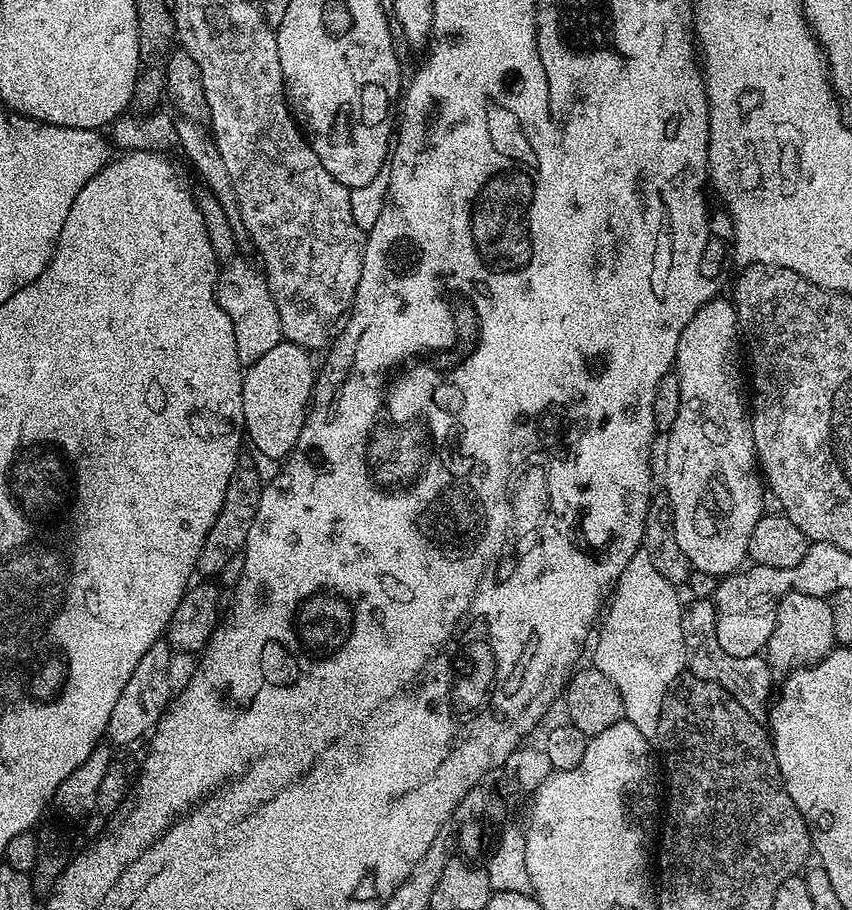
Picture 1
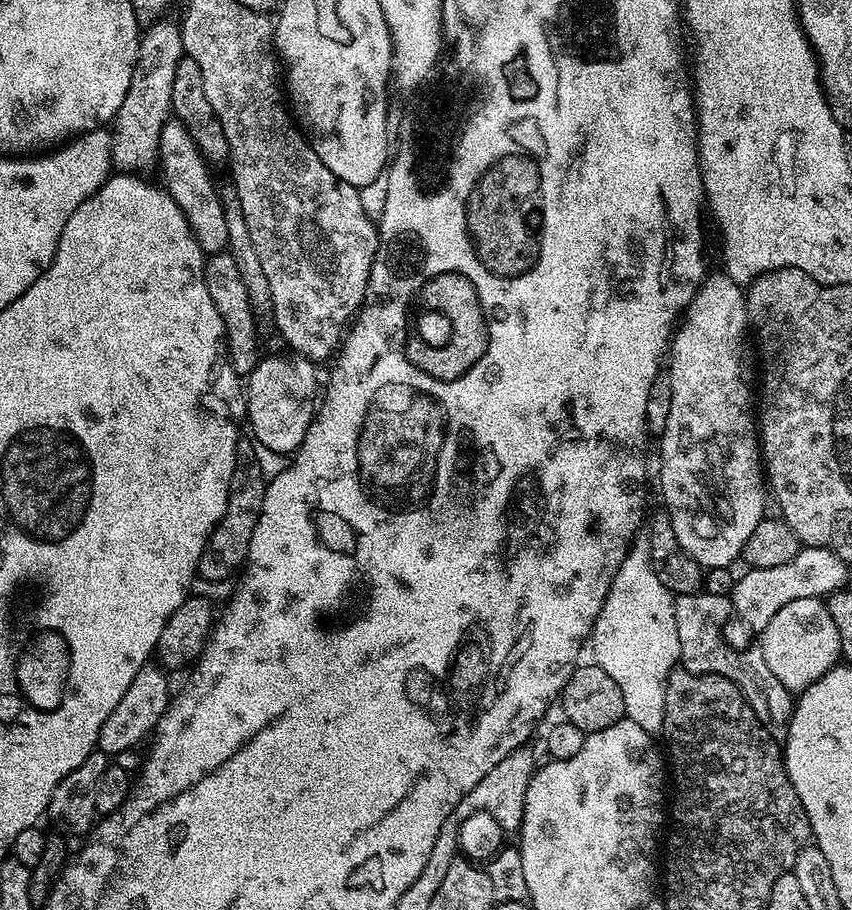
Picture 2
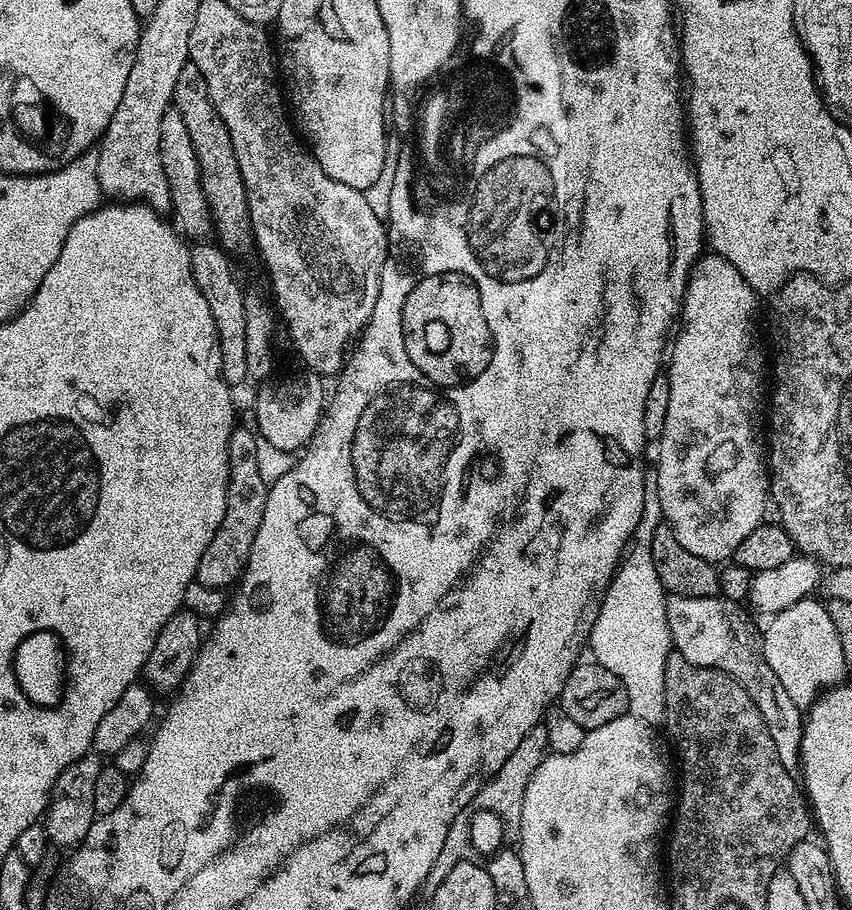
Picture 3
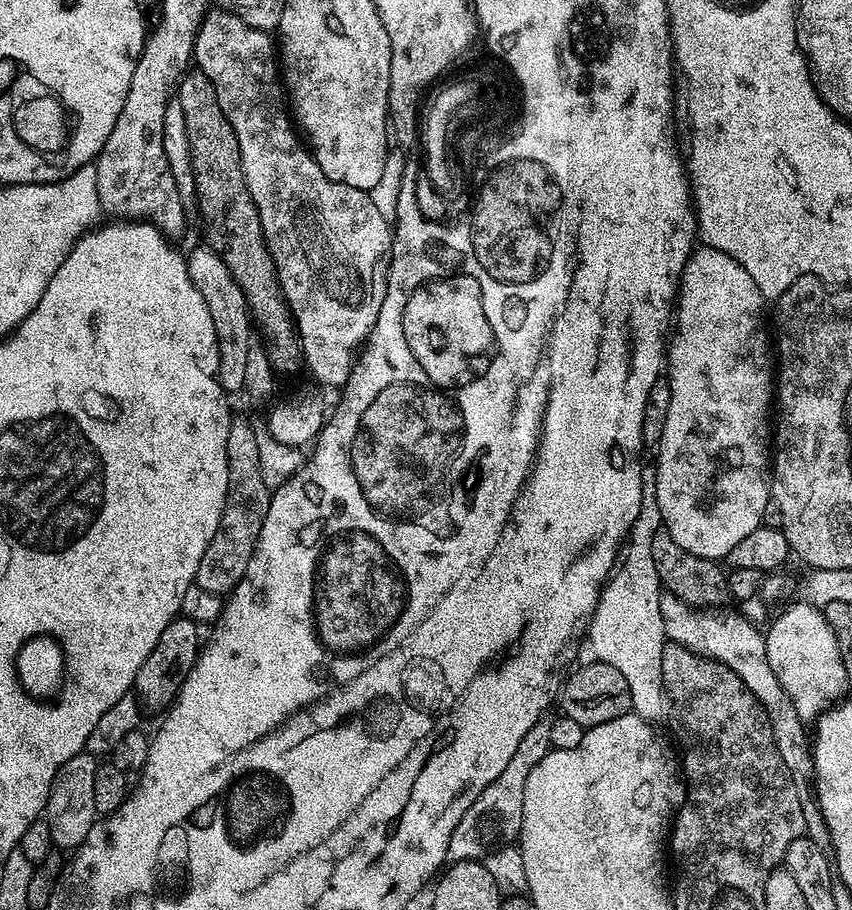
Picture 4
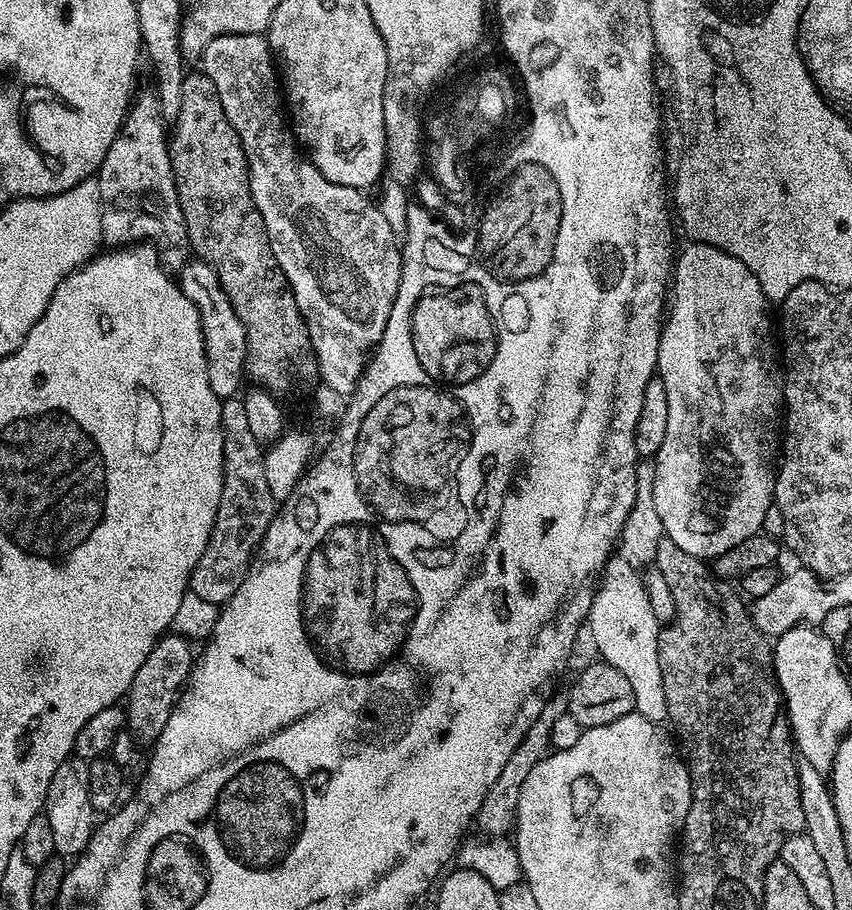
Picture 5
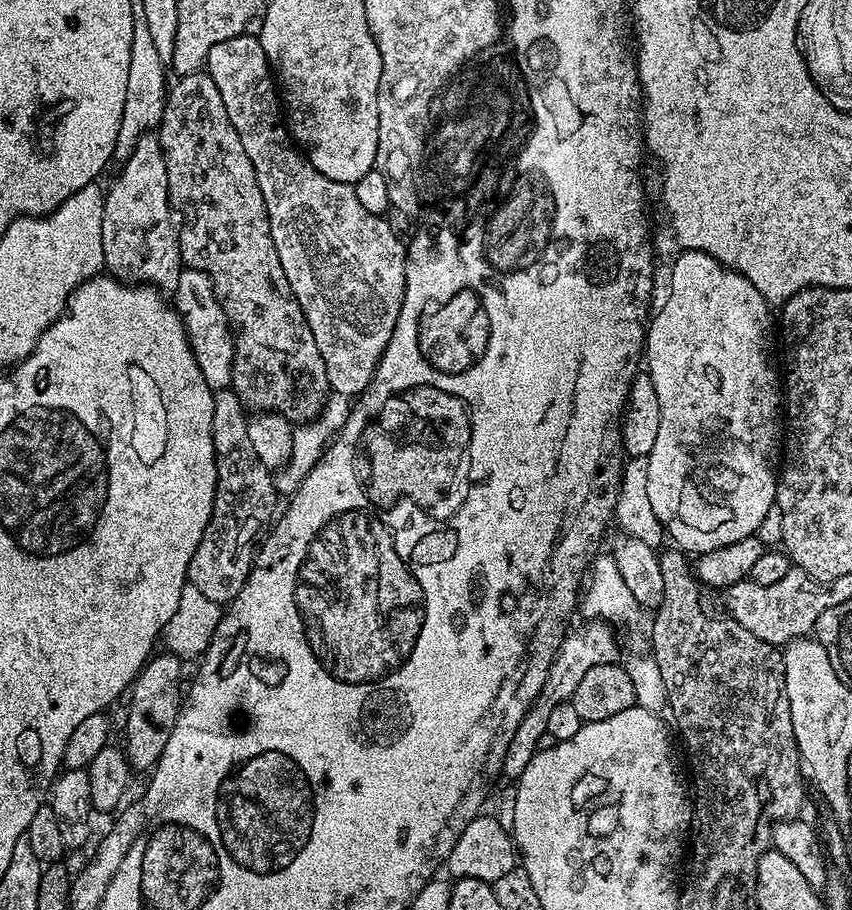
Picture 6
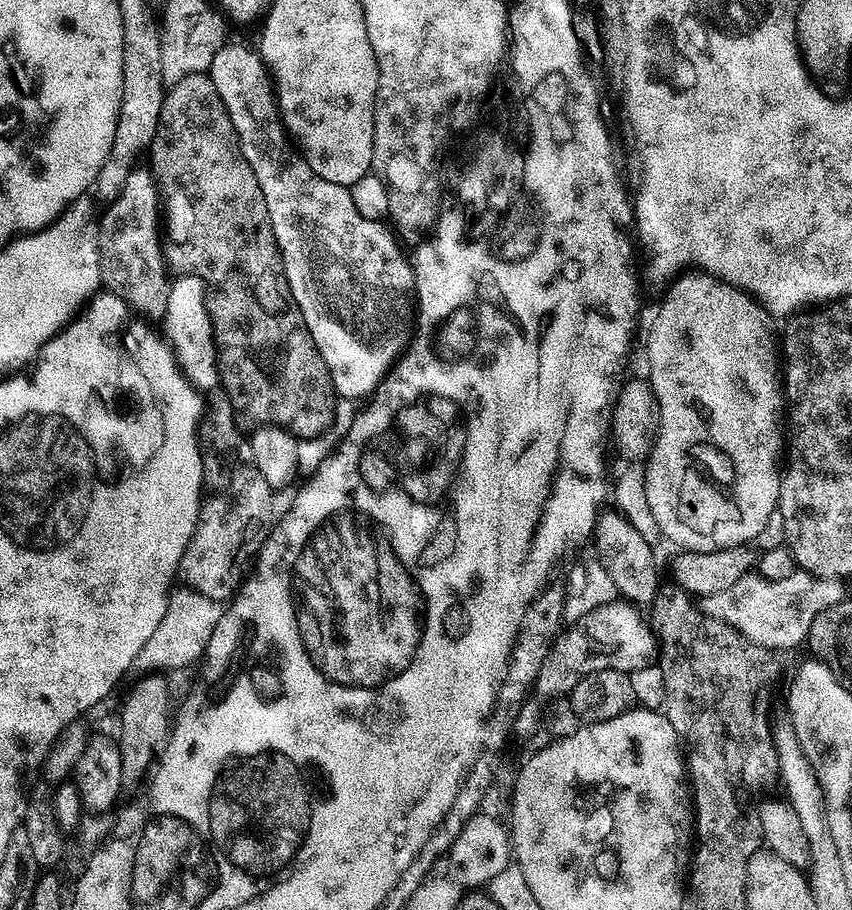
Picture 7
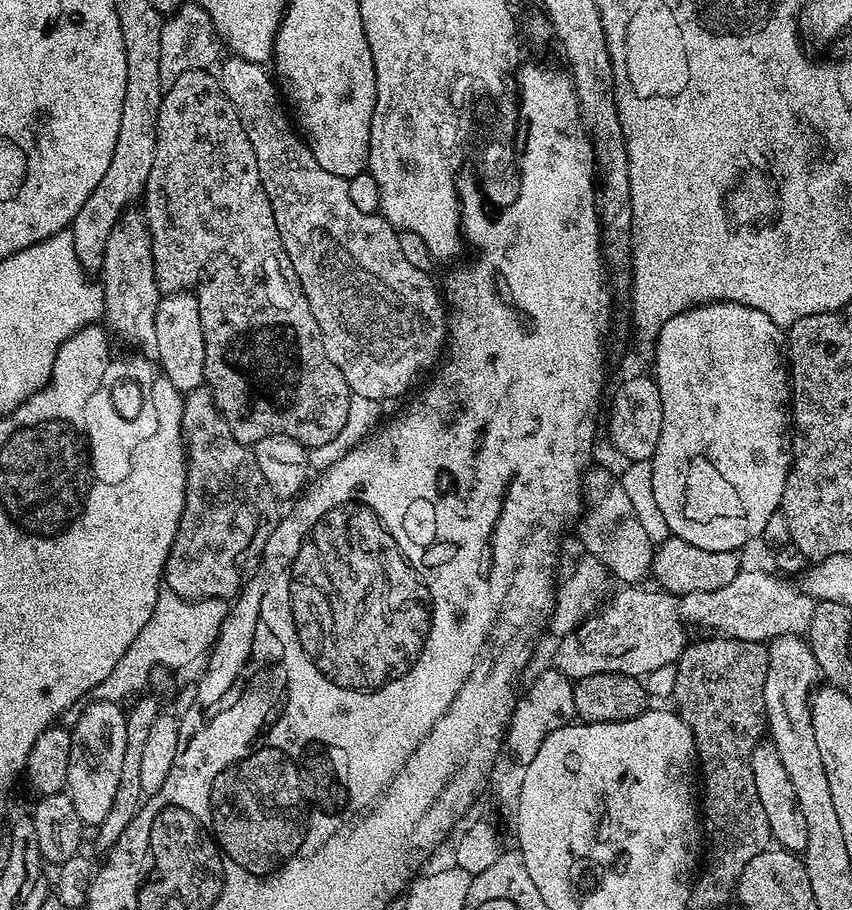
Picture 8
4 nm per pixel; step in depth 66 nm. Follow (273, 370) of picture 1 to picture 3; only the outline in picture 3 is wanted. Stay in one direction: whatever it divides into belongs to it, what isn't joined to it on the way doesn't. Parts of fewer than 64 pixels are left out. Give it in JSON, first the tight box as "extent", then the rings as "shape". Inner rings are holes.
{"extent":[253,372,326,453],"shape":[[[304,372],[304,375],[298,378],[292,378],[286,382],[280,382],[274,386],[271,384],[263,385],[263,388],[257,398],[256,403],[253,403],[253,410],[257,415],[257,431],[271,442],[276,448],[286,452],[295,453],[302,447],[305,447],[311,440],[314,430],[317,429],[318,422],[323,416],[323,410],[326,406],[326,396],[324,400],[324,384],[323,379],[313,372]]]}

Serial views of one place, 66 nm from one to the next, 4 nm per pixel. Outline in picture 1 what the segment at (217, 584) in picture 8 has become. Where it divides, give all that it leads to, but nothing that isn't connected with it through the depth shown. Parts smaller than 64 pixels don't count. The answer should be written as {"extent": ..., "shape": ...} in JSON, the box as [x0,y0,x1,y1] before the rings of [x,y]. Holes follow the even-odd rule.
{"extent":[196,450,265,578],"shape":[[[248,450],[241,451],[234,466],[234,474],[230,474],[230,482],[226,486],[226,498],[222,502],[222,510],[210,526],[210,534],[206,534],[202,550],[198,554],[196,572],[204,578],[216,578],[230,558],[244,551],[246,534],[250,534],[250,526],[254,522],[254,514],[258,514],[258,498],[262,494],[265,483],[260,480],[255,469],[255,458]]]}

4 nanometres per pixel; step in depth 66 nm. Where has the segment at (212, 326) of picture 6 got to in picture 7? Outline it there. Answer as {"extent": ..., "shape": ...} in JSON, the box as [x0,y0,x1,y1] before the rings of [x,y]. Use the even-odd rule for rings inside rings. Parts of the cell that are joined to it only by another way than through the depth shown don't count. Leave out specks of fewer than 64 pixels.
{"extent":[162,276,220,393],"shape":[[[176,276],[171,281],[162,327],[164,327],[163,339],[176,356],[176,365],[180,367],[182,375],[201,393],[211,392],[220,383],[220,368],[216,364],[216,339],[212,333],[203,278]]]}

